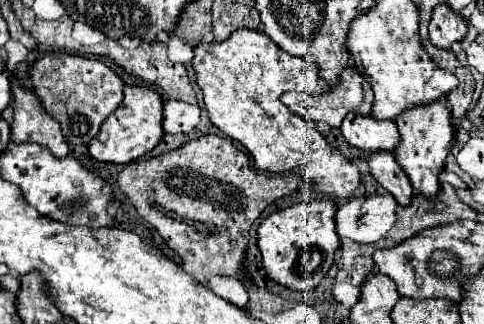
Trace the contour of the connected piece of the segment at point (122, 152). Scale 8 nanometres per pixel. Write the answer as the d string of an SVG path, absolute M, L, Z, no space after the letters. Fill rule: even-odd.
M126 85L122 89L122 93L124 93L122 105L118 107L118 111L110 113L110 117L102 123L98 135L88 145L88 153L96 161L126 165L126 163L146 155L148 151L152 151L164 137L164 131L162 131L162 107L164 107L162 97L150 87Z

